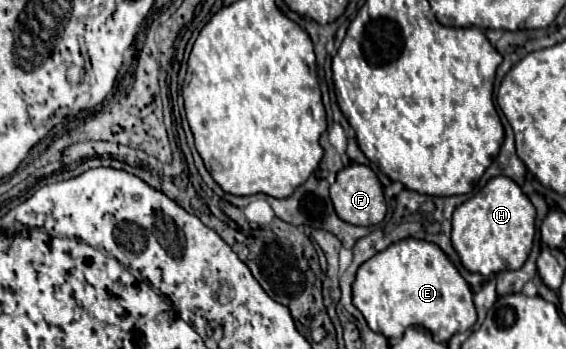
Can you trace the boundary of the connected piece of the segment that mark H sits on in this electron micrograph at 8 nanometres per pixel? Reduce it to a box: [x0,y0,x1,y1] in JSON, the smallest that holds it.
[453,177,535,277]

